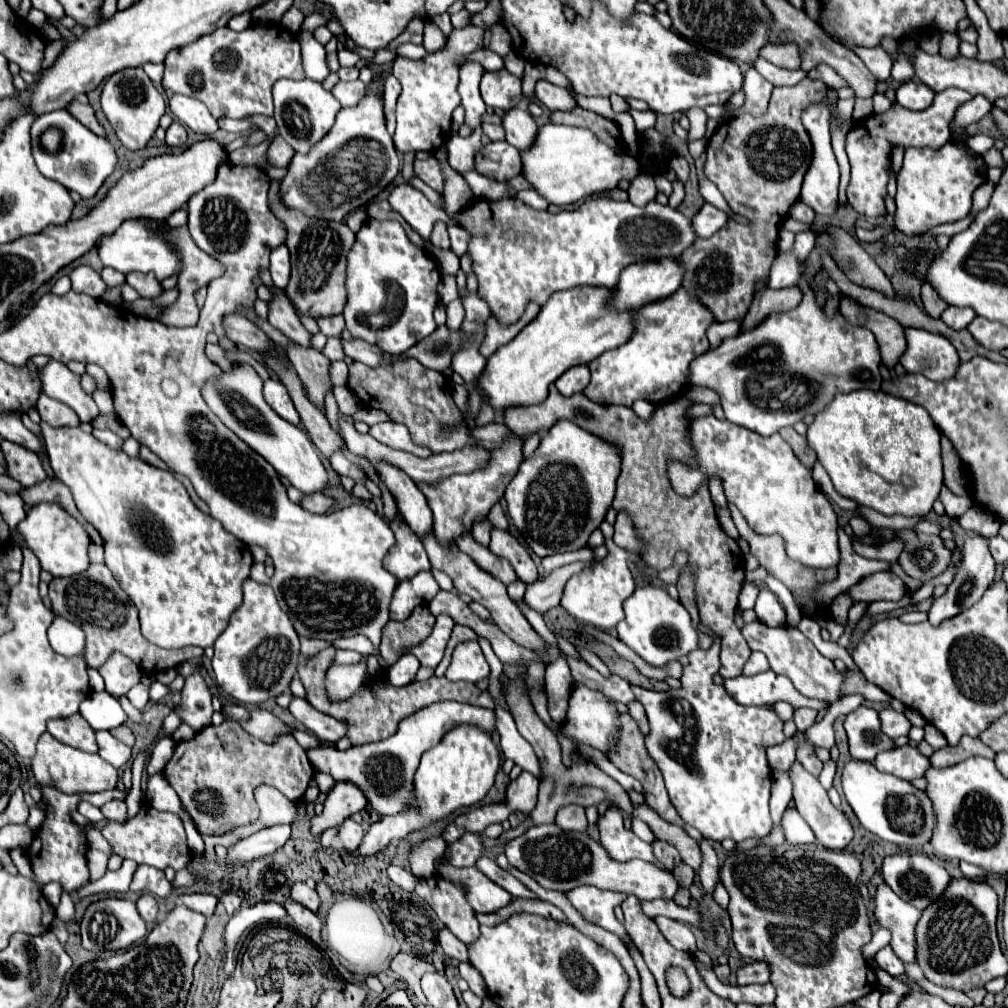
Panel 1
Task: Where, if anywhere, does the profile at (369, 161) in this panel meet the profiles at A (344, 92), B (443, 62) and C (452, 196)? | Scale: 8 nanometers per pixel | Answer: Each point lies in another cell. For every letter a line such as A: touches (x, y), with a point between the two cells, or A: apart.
A: touches (359, 100)
B: touches (394, 146)
C: apart

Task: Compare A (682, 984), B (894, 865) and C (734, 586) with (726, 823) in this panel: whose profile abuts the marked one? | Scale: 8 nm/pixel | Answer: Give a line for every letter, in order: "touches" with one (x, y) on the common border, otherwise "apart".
A: apart
B: apart
C: touches (719, 643)

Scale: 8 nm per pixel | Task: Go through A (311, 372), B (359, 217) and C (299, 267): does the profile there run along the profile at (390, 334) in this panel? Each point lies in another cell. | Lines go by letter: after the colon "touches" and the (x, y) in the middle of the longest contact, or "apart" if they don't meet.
A: apart
B: touches (362, 225)
C: touches (346, 274)

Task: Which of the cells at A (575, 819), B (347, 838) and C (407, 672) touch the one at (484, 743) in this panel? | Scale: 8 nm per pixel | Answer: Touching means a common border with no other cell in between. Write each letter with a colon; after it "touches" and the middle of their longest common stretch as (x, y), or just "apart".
A: apart
B: touches (361, 840)
C: apart

